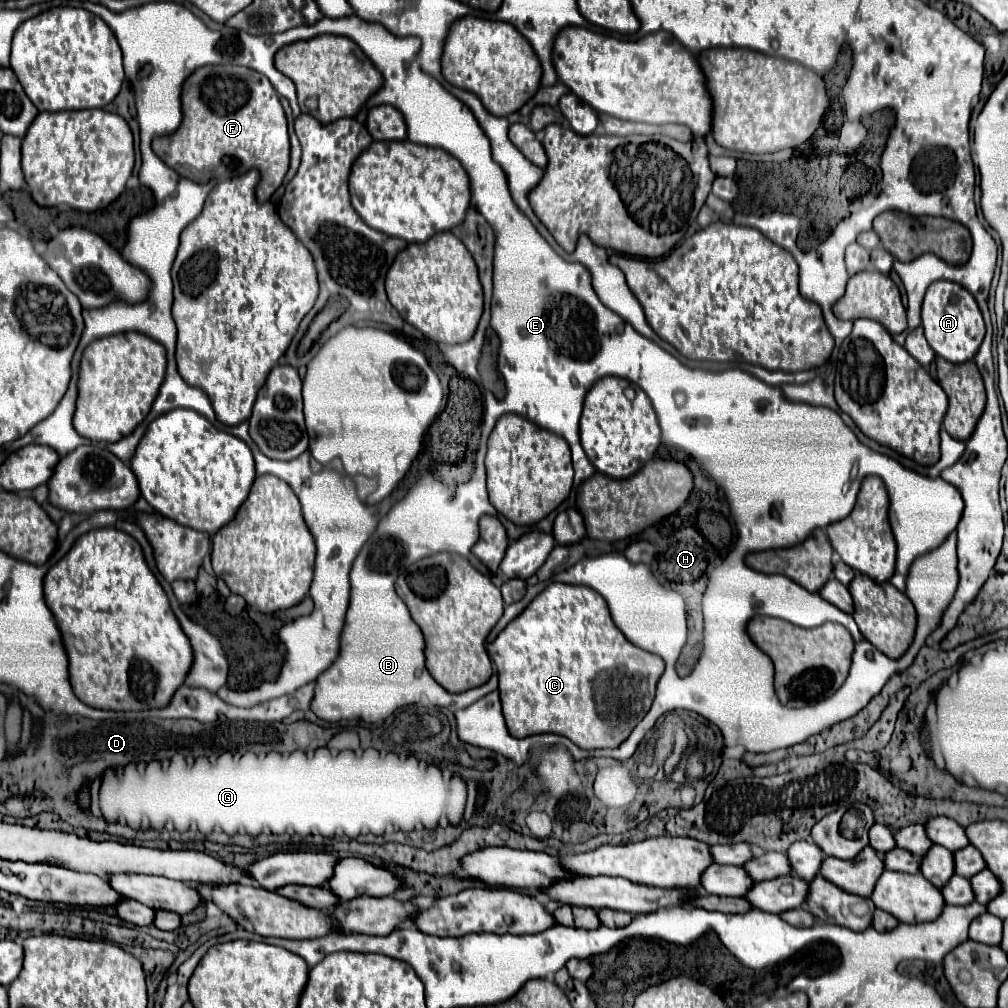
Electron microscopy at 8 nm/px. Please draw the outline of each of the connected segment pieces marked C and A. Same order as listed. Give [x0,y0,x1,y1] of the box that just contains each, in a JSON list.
[[489,583,665,749],[923,281,985,365]]

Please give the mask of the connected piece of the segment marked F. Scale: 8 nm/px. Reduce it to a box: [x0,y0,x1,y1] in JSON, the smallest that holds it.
[153,65,289,203]

